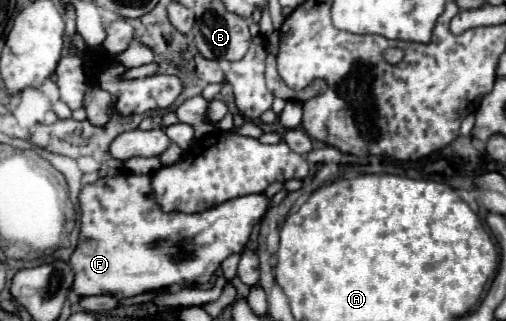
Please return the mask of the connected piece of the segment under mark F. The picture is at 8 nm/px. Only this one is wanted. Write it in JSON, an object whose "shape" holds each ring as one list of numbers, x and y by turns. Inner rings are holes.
{"shape":[[122,172,84,186,80,208,80,240,70,258,76,272,74,294,128,298,174,284,206,284,222,260,234,252,244,252,250,232,270,208,270,198,260,192,228,200,228,204,218,204,198,214,164,214,152,196,150,176]]}

